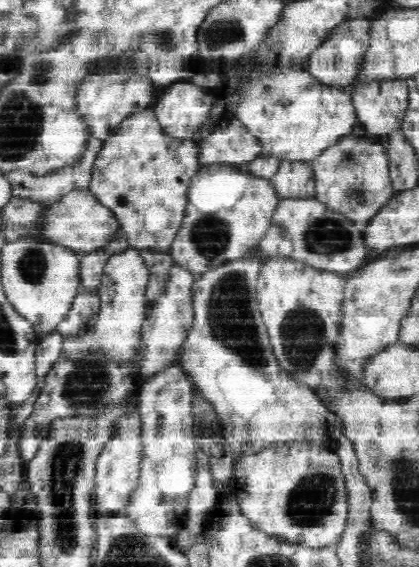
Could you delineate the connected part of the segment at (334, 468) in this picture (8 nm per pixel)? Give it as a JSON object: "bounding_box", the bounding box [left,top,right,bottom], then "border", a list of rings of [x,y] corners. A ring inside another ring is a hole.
{"bounding_box":[234,438,348,546],"border":[[[310,438],[310,446],[302,446],[296,440],[276,442],[254,454],[246,454],[234,464],[234,480],[237,502],[241,512],[262,532],[277,534],[288,542],[299,542],[306,546],[333,546],[345,528],[348,516],[346,478],[342,473],[341,456],[331,450],[326,441]],[[310,448],[310,456],[302,456]]]}

